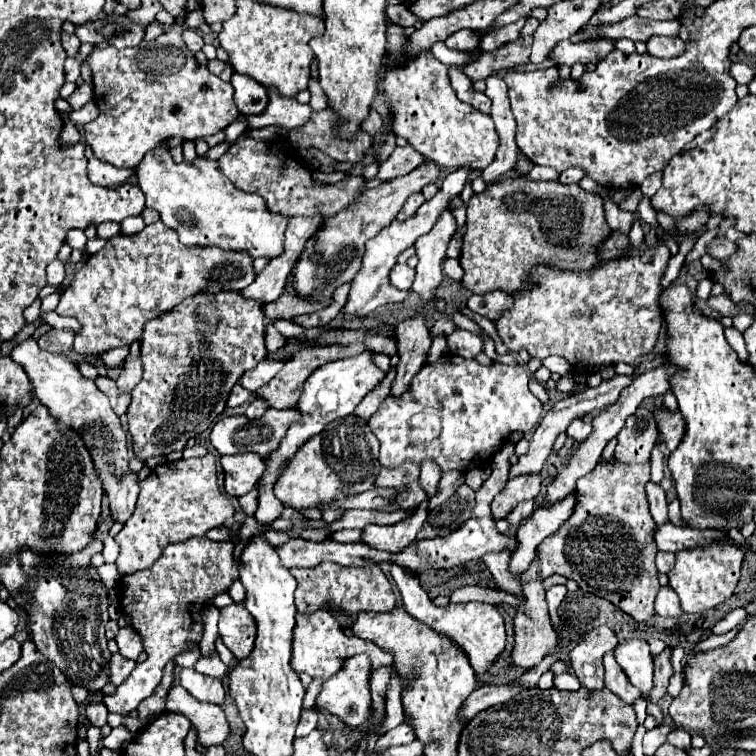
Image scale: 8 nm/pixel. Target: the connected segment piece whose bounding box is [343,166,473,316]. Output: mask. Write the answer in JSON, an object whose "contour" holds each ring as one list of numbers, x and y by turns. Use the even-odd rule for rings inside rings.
{"contour":[[461,166,461,168,453,170,453,172,449,172,447,178,443,180,439,192,437,192,431,200,427,200,427,202,417,210,415,216,411,216,411,218,407,218,407,220,403,220,403,222,401,222,401,220,393,220,393,222,391,222,389,226,385,226,375,238,371,238,371,240,367,242,367,246,365,246,365,256,363,256,363,266,361,266,361,270,357,272,357,276,355,276,355,280,353,280,353,286,351,286,351,292,349,292,349,298,347,298,345,306,343,306,345,314,367,316,367,314,371,314,373,310,377,310,377,308,381,308,381,306,402,302,408,297,412,292,411,289,403,291,397,290,397,288,391,284,391,280,389,280,391,268,397,264,399,254,401,254,403,250,407,250,409,246,413,246,417,238,421,238,423,234,427,234,427,232,435,226,435,222,439,220,439,216,441,216,443,210,449,210,449,202,451,202,457,194,461,194,461,190,463,190,463,186,465,186,465,182,467,182,467,178,469,178,471,172,473,172,473,168,469,168,469,166]]}

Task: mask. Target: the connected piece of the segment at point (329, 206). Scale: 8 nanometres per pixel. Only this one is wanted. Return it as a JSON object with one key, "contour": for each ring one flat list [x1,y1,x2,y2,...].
{"contour":[[241,136,221,158,219,170,229,178,239,190,261,194,271,212,285,216,335,216,337,212,349,208,361,192,365,190,363,176,351,176,337,184,323,184,313,180,313,170,301,164,297,150,289,140,255,140,251,136]]}

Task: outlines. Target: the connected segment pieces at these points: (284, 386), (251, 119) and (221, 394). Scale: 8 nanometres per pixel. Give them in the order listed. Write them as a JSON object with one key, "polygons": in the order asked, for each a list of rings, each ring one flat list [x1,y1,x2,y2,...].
{"polygons":[[[351,344,351,346,309,346,309,348,303,348,299,350,293,358,289,358,285,362,285,368,263,388,259,388,255,392,255,398,259,400,265,400,269,408,275,408,275,410,287,410,287,408,295,408,297,402,299,402,299,396,303,392,303,384,305,380,323,364,327,362,333,362,333,360,341,360,341,358,351,358,355,354,359,354,359,350,365,350,365,344]],[[269,90,269,104,263,114,247,116,249,128,265,128,265,126,281,126,285,130,297,130,305,126,313,114,309,104,301,104,295,98,279,98,279,94]],[[199,294,191,302,181,302,163,318,147,322,143,328,141,342,141,362,143,378,133,390,133,398,127,410,129,432,133,436,133,450,139,458,169,454,173,450,183,450,189,438,197,438,223,414,231,388,239,378,255,368,259,360,267,356,265,348,265,318,259,302,247,302,239,294]]]}

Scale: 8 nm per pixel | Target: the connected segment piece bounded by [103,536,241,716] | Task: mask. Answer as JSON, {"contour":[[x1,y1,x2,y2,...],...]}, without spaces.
{"contour":[[205,536,177,542,163,550,163,558,155,562,153,570,139,570,121,578,119,582,119,612,131,618,131,626,139,632,143,648,149,654,145,662,137,663,130,676,117,688,117,694,105,696,109,712,131,714,139,702,153,694,159,686,163,668,177,654,199,646,203,636,201,610,211,598,229,590,239,578,241,560,233,554,235,544,213,542]]}

